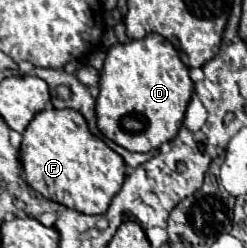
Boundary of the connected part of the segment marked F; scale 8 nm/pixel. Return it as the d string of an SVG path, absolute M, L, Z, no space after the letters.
M46 108L32 118L22 134L20 158L24 180L38 196L82 214L104 214L124 182L124 160L90 134L80 112L68 108Z

